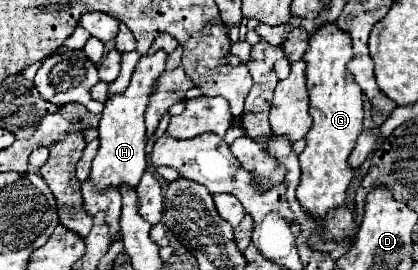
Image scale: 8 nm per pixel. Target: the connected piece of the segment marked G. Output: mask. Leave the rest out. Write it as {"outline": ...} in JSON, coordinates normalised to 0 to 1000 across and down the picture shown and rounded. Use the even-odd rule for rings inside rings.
{"outline":[[[801,85],[763,100],[739,137],[739,174],[725,204],[749,470],[730,500],[730,559],[715,574],[720,678],[711,693],[711,737],[763,819],[773,819],[782,774],[801,774],[830,744],[830,693],[844,663],[844,626],[830,611],[830,589],[868,478],[868,337],[830,263],[840,219],[840,137]]]}

